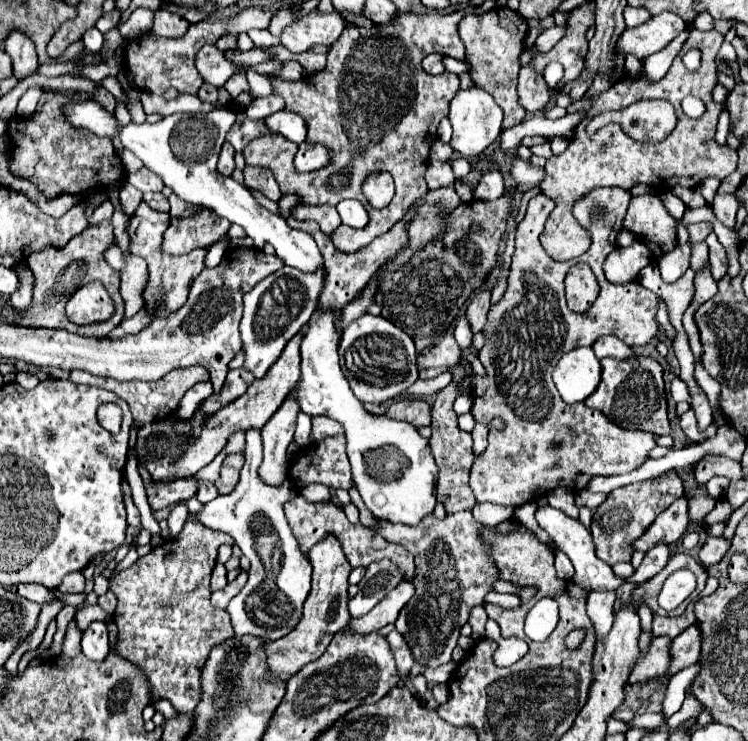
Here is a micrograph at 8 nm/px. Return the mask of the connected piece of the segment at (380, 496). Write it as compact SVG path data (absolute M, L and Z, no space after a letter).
M320 302L316 304L308 332L300 346L302 378L298 382L296 402L300 410L310 416L322 414L342 424L346 436L346 454L352 466L352 480L368 510L380 520L416 526L426 514L434 512L438 466L430 452L428 440L424 440L412 424L392 420L388 416L374 416L352 394L338 364L340 316L342 308L324 306Z

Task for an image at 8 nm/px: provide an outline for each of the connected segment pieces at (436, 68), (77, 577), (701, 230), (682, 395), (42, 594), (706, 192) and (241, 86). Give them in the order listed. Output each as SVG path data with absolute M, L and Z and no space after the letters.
M428 54L424 60L422 60L422 66L428 74L442 74L444 72L444 64L442 64L444 56L442 54Z
M82 572L66 574L66 578L60 582L58 590L60 590L62 594L68 594L68 592L82 592L82 590L84 590L84 576L82 576Z
M698 222L698 224L688 226L688 232L690 232L692 242L704 242L706 236L712 232L712 224L710 222Z
M676 377L670 387L671 397L675 402L687 401L690 403L690 395L688 394L687 386L684 382Z
M20 584L20 586L12 586L10 592L22 596L22 598L26 598L26 600L38 602L38 604L42 604L42 602L50 602L50 600L56 600L56 596L54 596L48 588L38 586L38 584Z
M709 177L704 180L704 182L700 184L700 186L698 186L698 190L700 191L707 203L713 202L713 199L718 191L720 184L720 180Z
M234 74L228 82L226 82L226 86L224 86L226 90L228 90L228 94L232 96L232 98L238 98L242 92L246 92L246 94L250 94L250 98L254 100L256 96L254 96L254 92L250 90L250 86L248 86L248 80L246 80L246 76L242 76L242 74Z

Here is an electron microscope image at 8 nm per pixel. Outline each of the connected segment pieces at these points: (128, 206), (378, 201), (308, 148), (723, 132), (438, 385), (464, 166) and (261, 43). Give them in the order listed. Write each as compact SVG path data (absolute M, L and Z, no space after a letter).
M126 184L124 190L120 190L120 202L122 202L122 206L124 206L128 216L132 216L132 210L140 204L140 200L142 200L142 192L136 190L134 186Z
M372 174L368 182L364 182L364 196L368 198L372 208L384 208L392 200L394 182L390 174Z
M302 142L300 150L294 158L296 170L298 172L312 172L312 170L320 170L324 166L330 164L330 150L328 146L320 144L320 142Z
M727 101L722 103L723 109L722 109L722 112L719 116L717 131L715 134L716 141L720 145L726 145L727 144L727 135L728 135L728 131L729 131L730 117L729 117L728 108L726 106L726 102Z
M444 372L432 380L418 380L416 384L412 384L408 388L408 392L404 396L412 396L412 398L424 398L424 396L432 396L438 390L442 390L444 386L450 384L450 372Z
M458 158L450 161L450 165L452 166L455 178L460 180L463 180L471 170L471 165L465 158Z
M252 30L252 34L248 34L248 36L252 38L252 42L258 48L272 48L272 46L278 46L280 44L280 38L278 36L272 36L266 30Z

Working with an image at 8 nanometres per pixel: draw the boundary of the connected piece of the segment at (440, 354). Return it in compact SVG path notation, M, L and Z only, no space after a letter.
M446 334L436 346L432 346L430 350L424 350L418 356L418 368L426 370L432 366L456 366L458 354L460 354L460 350L458 350L454 336Z

